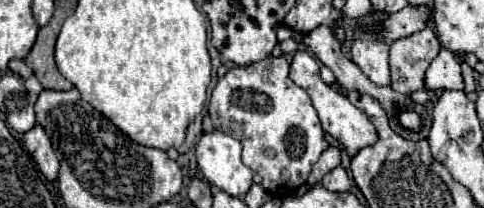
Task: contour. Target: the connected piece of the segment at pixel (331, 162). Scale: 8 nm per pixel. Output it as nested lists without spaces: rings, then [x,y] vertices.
[[[329,147],[327,151],[323,151],[323,155],[321,155],[321,157],[319,157],[319,161],[313,165],[311,175],[309,175],[307,183],[305,183],[305,185],[307,185],[307,189],[311,189],[313,185],[321,183],[321,179],[325,177],[325,173],[333,171],[339,163],[341,163],[341,151],[339,151],[337,147]]]

